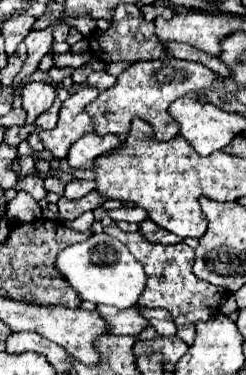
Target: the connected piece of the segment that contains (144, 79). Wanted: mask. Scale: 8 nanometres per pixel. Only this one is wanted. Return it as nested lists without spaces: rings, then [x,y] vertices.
[[[162,58],[154,62],[134,62],[120,76],[114,88],[100,92],[100,96],[86,106],[86,112],[94,124],[96,134],[118,134],[124,138],[130,130],[130,122],[140,118],[154,130],[154,140],[166,142],[178,134],[178,124],[170,120],[168,106],[188,92],[202,90],[216,80],[216,74],[198,62],[186,62],[176,58]]]

